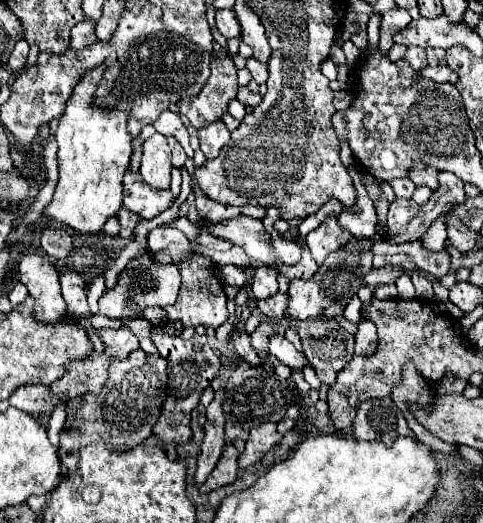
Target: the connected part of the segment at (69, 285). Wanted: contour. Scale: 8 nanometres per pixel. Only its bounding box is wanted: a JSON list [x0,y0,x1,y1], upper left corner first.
[61,271,89,317]

